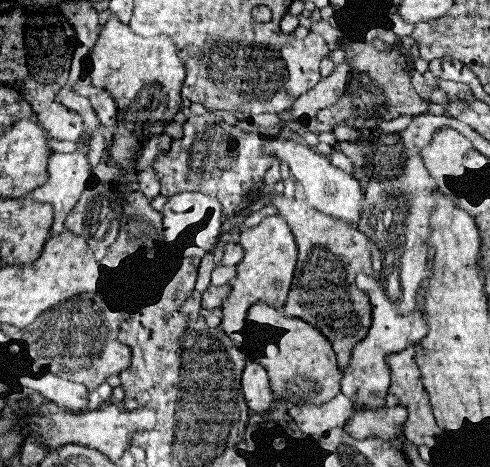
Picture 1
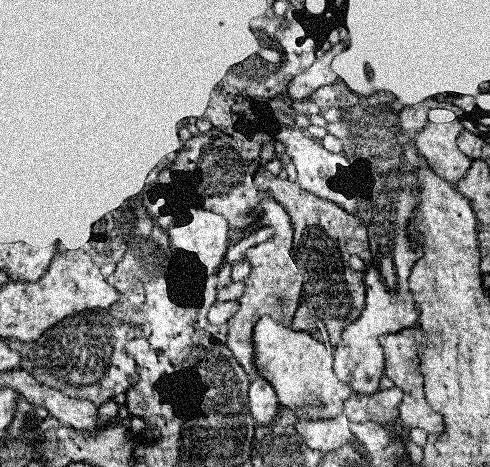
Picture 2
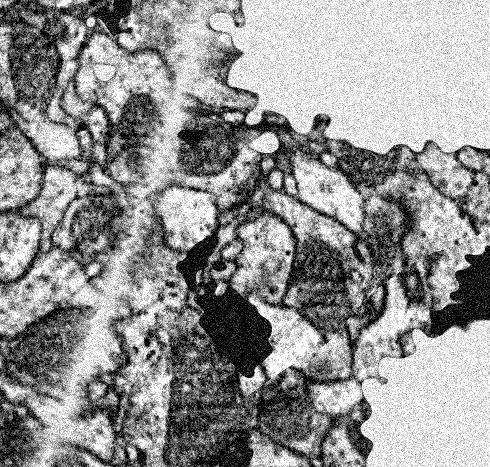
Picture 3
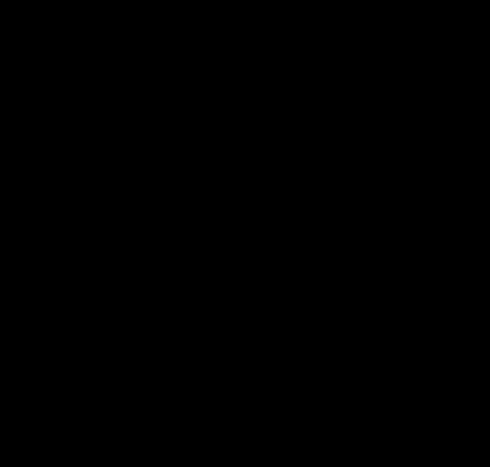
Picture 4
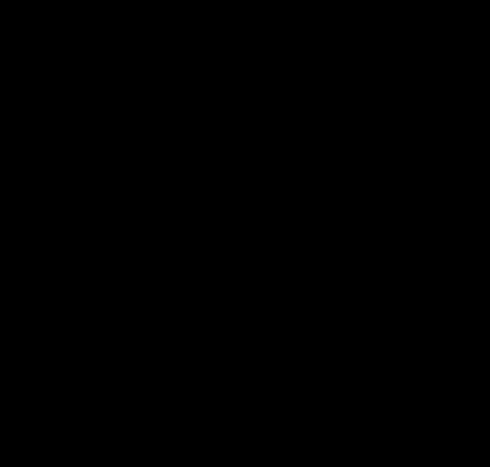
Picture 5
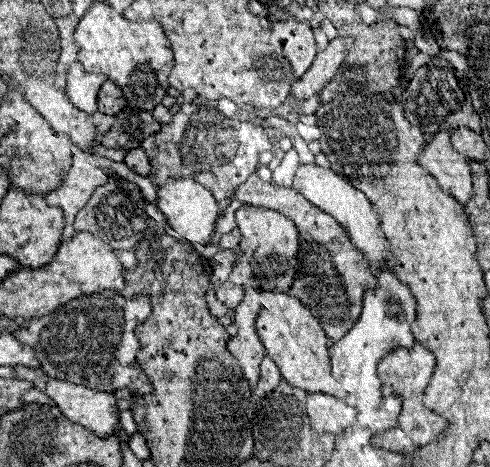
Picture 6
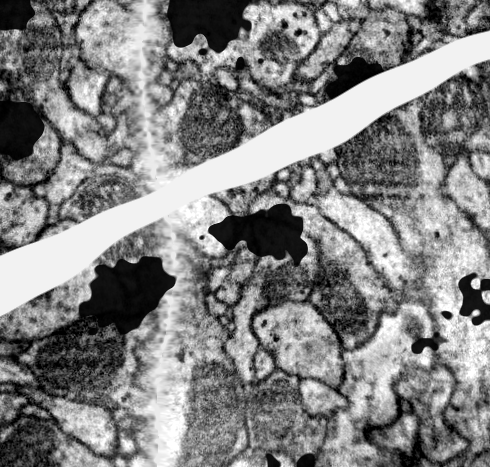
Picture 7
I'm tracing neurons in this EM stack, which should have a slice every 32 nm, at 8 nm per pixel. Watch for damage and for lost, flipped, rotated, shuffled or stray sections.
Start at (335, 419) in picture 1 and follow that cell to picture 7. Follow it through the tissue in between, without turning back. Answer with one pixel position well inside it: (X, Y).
(319, 400)

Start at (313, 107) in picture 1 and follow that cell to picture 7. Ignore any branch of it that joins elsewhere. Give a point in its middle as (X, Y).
(338, 40)

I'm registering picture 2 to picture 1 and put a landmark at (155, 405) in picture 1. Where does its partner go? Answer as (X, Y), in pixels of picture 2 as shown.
(161, 422)

